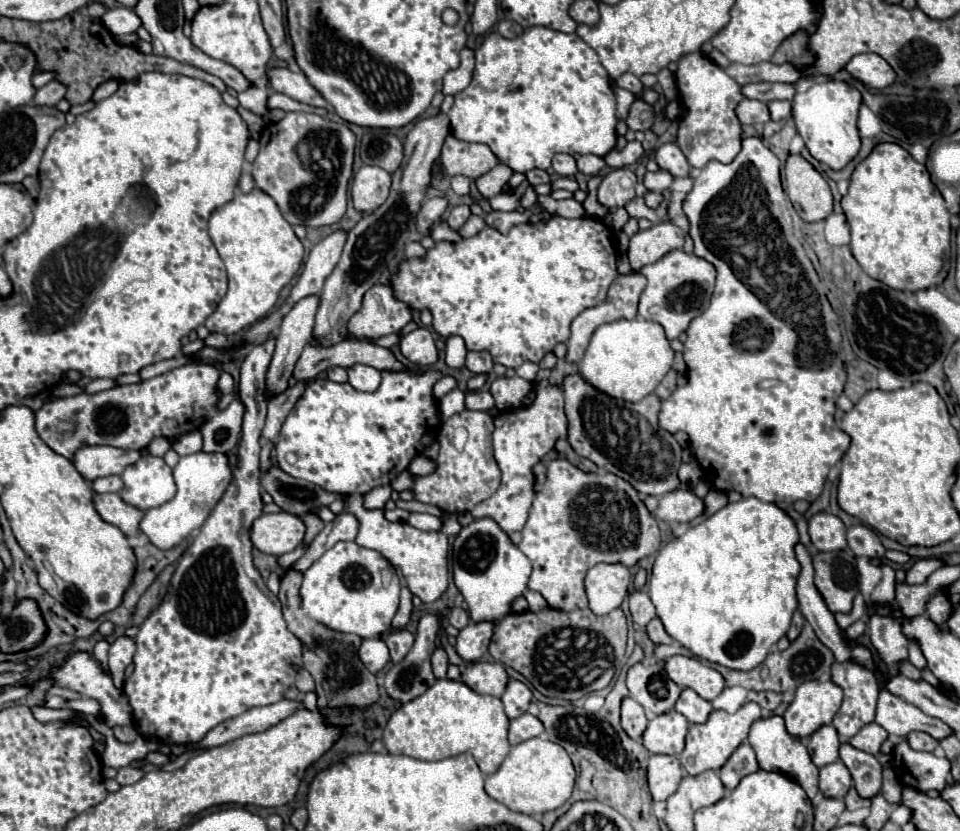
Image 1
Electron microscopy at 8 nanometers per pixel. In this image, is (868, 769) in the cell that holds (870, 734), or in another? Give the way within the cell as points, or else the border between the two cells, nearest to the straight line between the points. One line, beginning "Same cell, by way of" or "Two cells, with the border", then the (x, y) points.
Two cells, with the border (847, 741), (848, 744), (851, 744), (855, 749), (860, 749), (861, 751), (865, 751), (865, 753), (870, 753), (871, 755), (877, 756)

